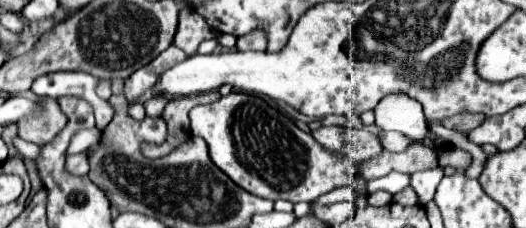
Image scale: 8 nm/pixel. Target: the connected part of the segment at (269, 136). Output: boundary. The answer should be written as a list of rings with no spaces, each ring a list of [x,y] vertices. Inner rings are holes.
[[[231,91],[211,105],[197,105],[191,111],[191,133],[207,141],[209,157],[223,173],[263,199],[315,201],[323,195],[323,189],[353,185],[355,167],[347,157],[323,149],[311,133],[301,131],[259,95]]]

